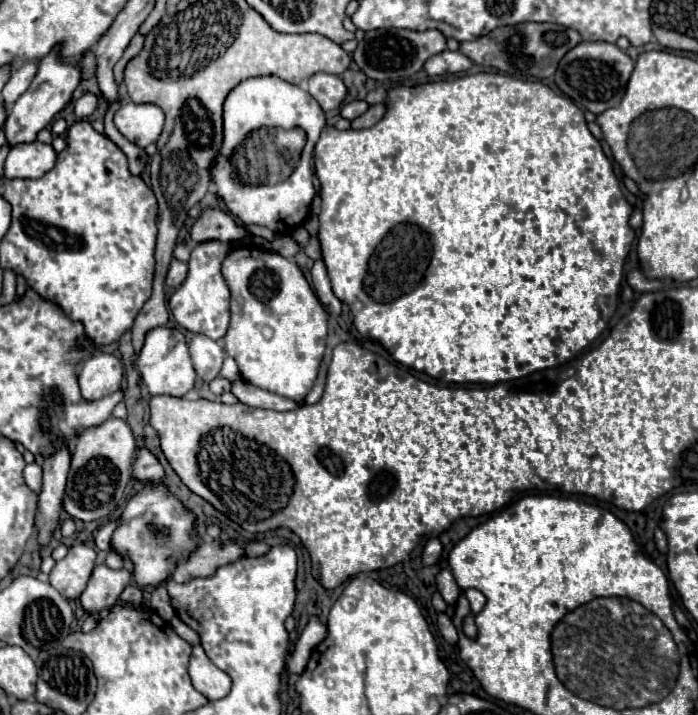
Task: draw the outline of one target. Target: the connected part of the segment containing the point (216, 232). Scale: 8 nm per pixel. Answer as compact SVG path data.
M206 209L202 211L200 219L192 225L190 235L194 243L208 241L208 239L232 243L232 241L248 237L250 233L234 217L228 217L228 213L218 211L218 209Z

